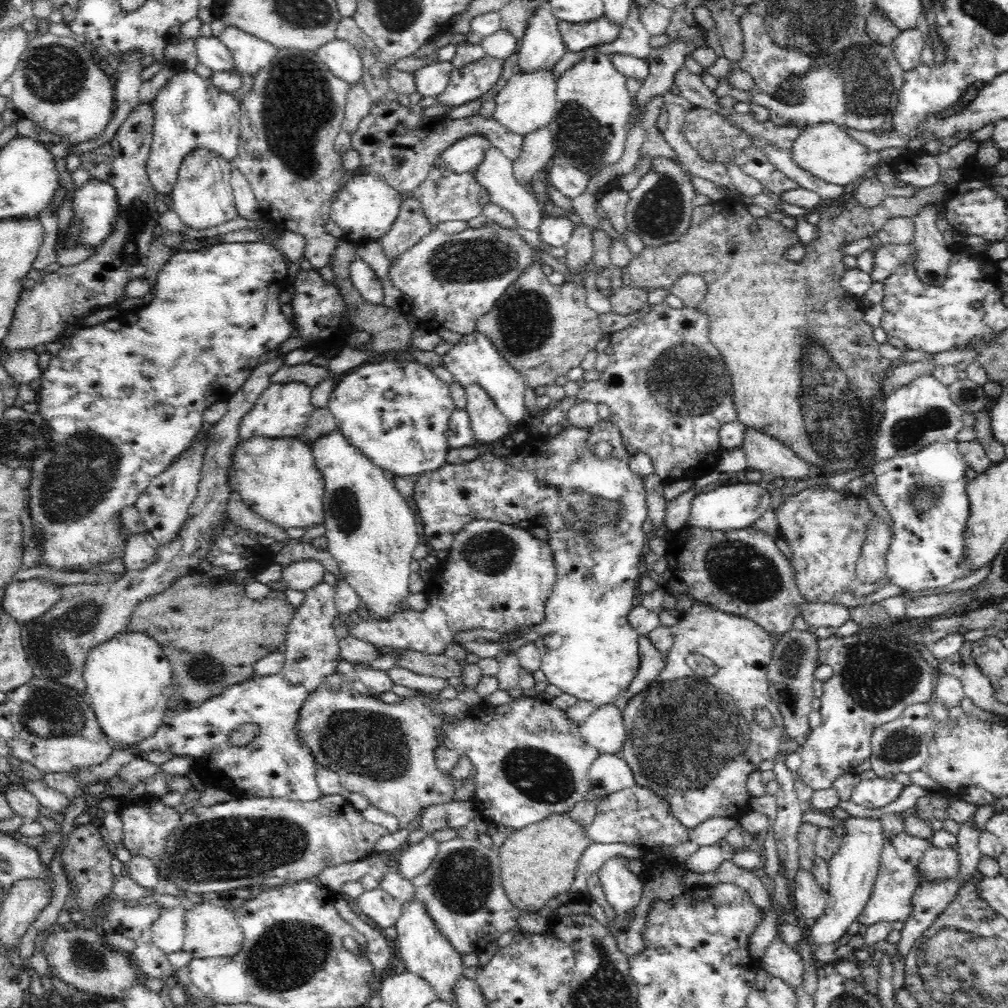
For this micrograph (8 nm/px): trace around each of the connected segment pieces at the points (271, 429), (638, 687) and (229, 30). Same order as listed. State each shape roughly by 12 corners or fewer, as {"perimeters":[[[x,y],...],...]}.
{"perimeters":[[[270,383],[239,440],[295,437],[315,406],[311,386]],[[647,635],[639,639],[640,669],[625,694],[614,702],[620,710],[650,688],[665,668],[665,656]],[[234,26],[218,36],[233,71],[256,74],[278,48]]]}

